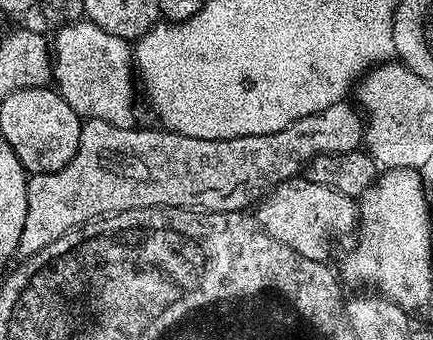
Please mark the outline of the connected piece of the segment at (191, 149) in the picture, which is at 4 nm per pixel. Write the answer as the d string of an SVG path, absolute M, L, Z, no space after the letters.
M349 104L326 106L326 110L306 114L306 118L298 118L286 130L274 134L225 140L190 138L159 127L123 128L101 120L84 120L74 158L57 172L29 175L26 226L22 226L19 255L33 256L73 228L114 212L135 208L187 208L201 212L251 209L261 194L299 177L316 156L354 152L361 147L362 116Z

